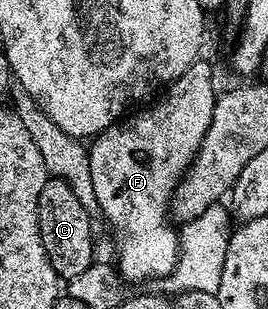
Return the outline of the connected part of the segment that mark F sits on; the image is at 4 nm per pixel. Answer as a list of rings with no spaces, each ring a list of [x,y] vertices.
[[[198,58],[178,79],[167,85],[162,95],[164,96],[156,104],[144,109],[138,116],[119,121],[106,131],[100,132],[89,147],[90,174],[95,198],[100,204],[103,219],[108,220],[116,232],[119,256],[116,268],[127,283],[154,278],[165,279],[177,264],[179,233],[168,217],[171,196],[183,179],[184,173],[191,167],[201,140],[209,128],[218,95],[217,89],[214,90],[211,66],[204,58]]]

